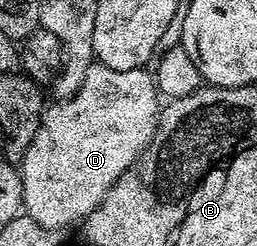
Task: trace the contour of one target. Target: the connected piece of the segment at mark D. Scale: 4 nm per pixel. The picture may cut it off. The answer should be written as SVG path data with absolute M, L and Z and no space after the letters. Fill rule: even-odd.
M100 64L87 68L87 76L83 76L83 84L79 88L79 92L75 92L75 96L64 100L57 100L52 104L46 105L41 115L39 132L35 132L35 140L31 140L31 148L27 148L23 160L19 163L21 200L24 213L32 217L38 226L46 226L49 229L55 230L68 228L67 226L71 225L72 222L80 223L84 220L103 200L103 196L107 196L107 192L117 183L119 176L123 176L123 172L130 170L133 166L133 161L149 146L153 133L157 131L157 119L159 117L159 102L157 106L157 101L159 101L157 84L154 75L148 69L142 68L132 70L131 72L119 72L115 68L107 68Z

